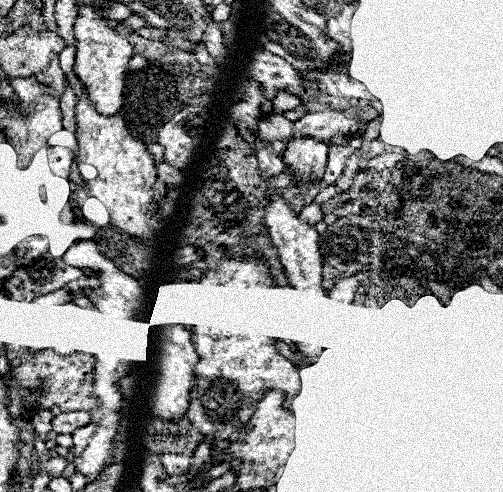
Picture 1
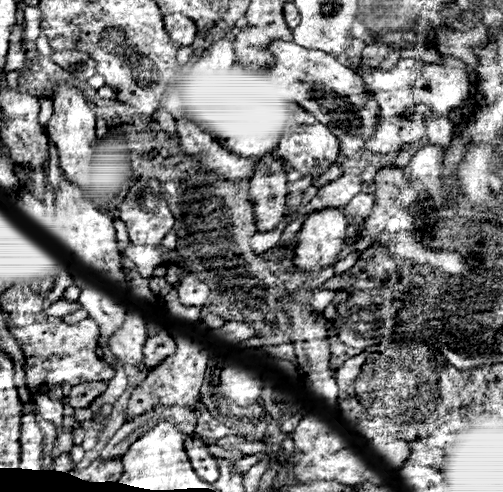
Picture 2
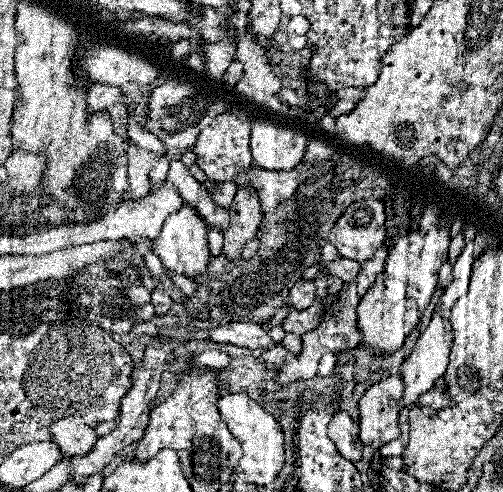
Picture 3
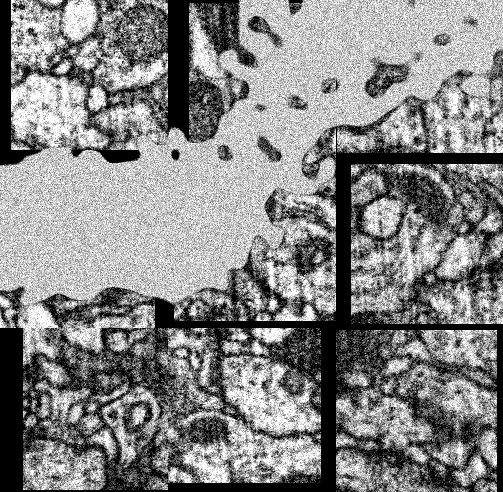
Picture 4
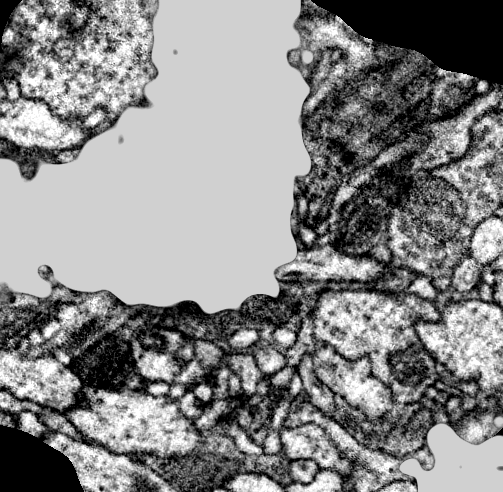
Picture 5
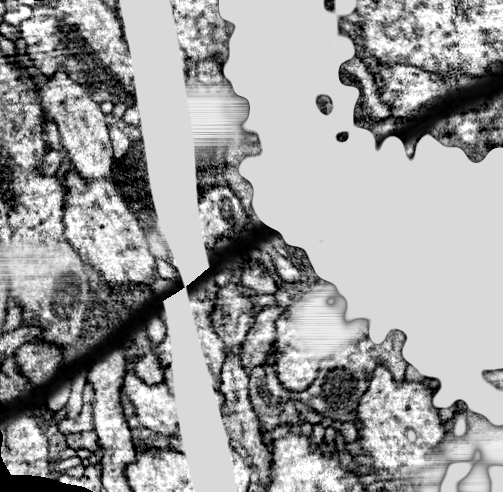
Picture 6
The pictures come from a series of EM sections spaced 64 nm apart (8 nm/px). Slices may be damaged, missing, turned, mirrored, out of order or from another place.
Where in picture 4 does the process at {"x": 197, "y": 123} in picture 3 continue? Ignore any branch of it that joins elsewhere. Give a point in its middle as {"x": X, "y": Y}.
{"x": 298, "y": 260}

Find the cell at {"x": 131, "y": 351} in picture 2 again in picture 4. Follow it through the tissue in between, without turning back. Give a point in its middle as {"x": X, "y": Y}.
{"x": 40, "y": 327}

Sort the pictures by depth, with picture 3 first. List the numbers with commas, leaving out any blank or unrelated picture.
3, 2, 1, 5, 6, 4

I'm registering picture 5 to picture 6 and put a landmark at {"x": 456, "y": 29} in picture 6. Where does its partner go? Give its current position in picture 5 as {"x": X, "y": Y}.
{"x": 135, "y": 49}

